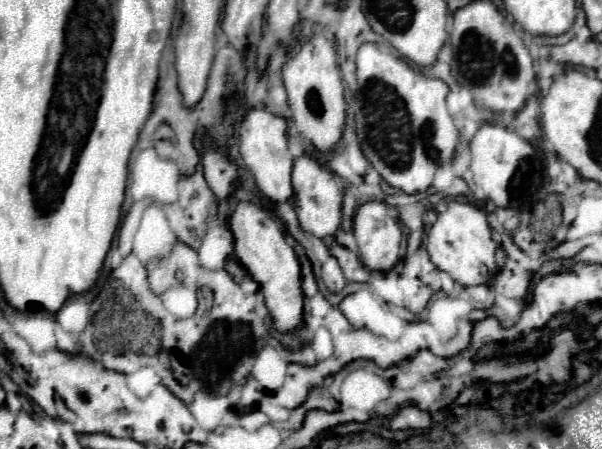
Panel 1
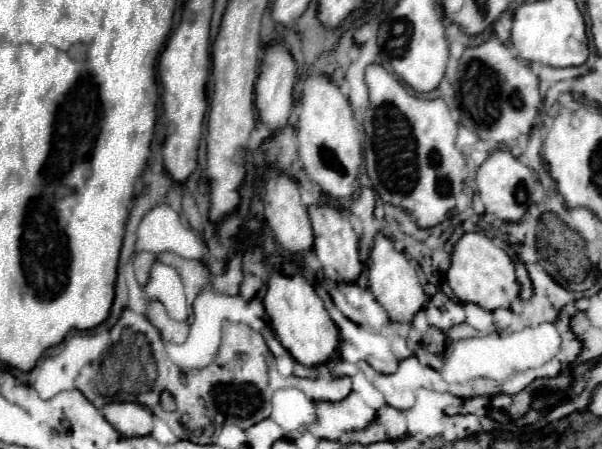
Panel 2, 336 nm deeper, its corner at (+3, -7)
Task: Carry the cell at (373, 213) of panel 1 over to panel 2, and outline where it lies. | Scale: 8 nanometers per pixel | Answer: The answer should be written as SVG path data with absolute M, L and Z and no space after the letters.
M383 233L375 235L375 243L369 255L367 269L369 269L369 289L373 291L375 299L383 305L383 309L389 313L389 317L401 323L411 321L413 315L423 307L427 297L423 293L415 267L409 263L409 259L401 251L393 247L393 241L385 237Z

